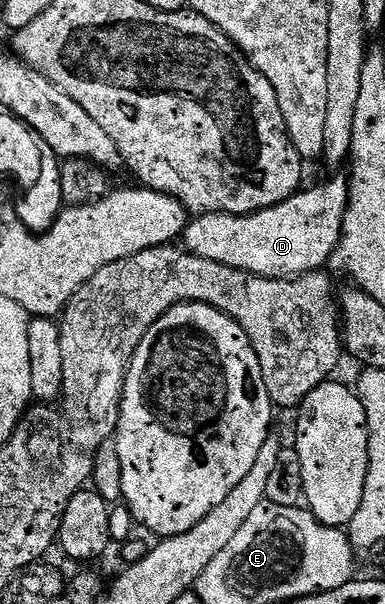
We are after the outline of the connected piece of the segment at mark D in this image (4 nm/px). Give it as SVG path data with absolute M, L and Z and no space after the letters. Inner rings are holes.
M342 177L342 179L340 179L340 180L336 180L336 179L328 179L328 180L326 180L326 181L325 181L325 183L324 183L324 184L322 184L322 185L321 185L321 187L320 187L320 191L319 191L319 189L318 189L318 188L316 188L316 187L312 187L312 188L310 188L310 189L309 189L309 191L307 191L307 189L301 189L301 190L299 190L299 191L297 191L297 192L296 192L296 194L295 194L295 195L291 195L291 197L289 197L289 199L287 199L287 200L286 200L286 201L282 201L282 202L281 202L281 203L279 203L279 204L278 204L278 205L274 205L274 206L273 206L273 207L267 207L267 208L266 208L266 209L265 209L265 210L264 210L264 211L256 211L256 212L255 212L255 213L254 213L254 214L252 214L252 215L202 215L202 216L199 216L199 217L196 217L196 218L193 218L193 219L192 219L192 220L191 220L191 222L189 222L189 225L188 225L188 228L187 228L187 229L186 229L186 230L184 230L184 234L183 234L183 236L182 236L182 243L183 243L183 246L184 246L184 247L185 247L185 248L187 248L187 250L189 250L189 251L191 251L191 252L192 252L192 254L194 254L194 255L197 255L197 256L198 256L198 257L202 257L202 258L203 258L203 259L205 259L205 260L206 260L206 261L218 261L218 265L230 265L230 269L242 269L242 270L243 270L243 271L245 271L245 272L246 272L246 273L254 273L254 274L255 274L255 275L257 275L257 276L258 276L258 277L266 277L266 278L267 278L267 279L295 279L295 278L296 278L296 276L297 276L297 275L309 275L309 273L310 273L310 272L312 272L312 271L319 271L319 270L321 270L321 268L323 268L323 267L324 267L324 266L325 266L325 264L324 264L324 262L326 262L326 261L327 261L327 259L328 259L328 258L330 258L330 257L331 257L331 255L332 255L332 254L333 254L333 255L334 255L334 256L335 256L335 255L336 255L336 254L337 254L337 251L338 251L338 248L339 248L339 245L340 245L340 240L341 240L341 238L342 238L342 236L343 236L343 233L344 233L344 218L345 218L345 217L346 217L346 213L347 213L347 212L348 212L348 179L347 179L347 178L344 178L344 177ZM320 191L321 191L321 193L322 193L322 194L324 194L324 195L328 195L328 194L330 194L330 193L331 193L331 191L336 191L336 195L332 195L332 196L330 196L330 197L329 197L329 199L328 199L328 203L327 203L327 201L326 201L326 200L324 200L324 199L320 199Z

